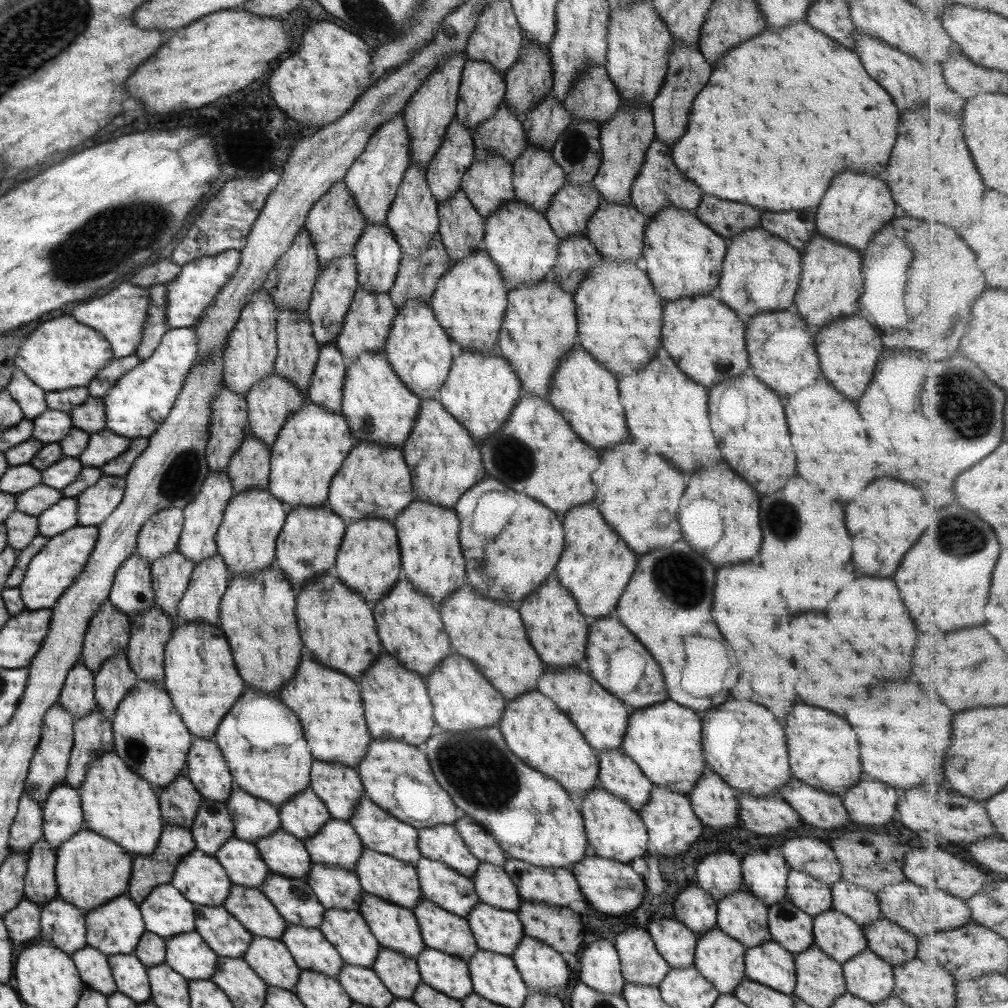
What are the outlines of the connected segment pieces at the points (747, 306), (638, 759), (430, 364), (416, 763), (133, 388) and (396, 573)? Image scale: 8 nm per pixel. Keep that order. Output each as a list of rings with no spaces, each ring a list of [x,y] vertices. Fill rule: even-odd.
[[[761,228],[745,229],[729,237],[715,296],[733,312],[745,314],[745,320],[757,313],[785,311],[793,304],[799,284],[800,253]]]
[[[665,700],[661,704],[653,704],[653,706],[642,709],[630,710],[627,728],[619,749],[635,762],[645,778],[651,781],[652,786],[665,787],[669,791],[687,795],[695,787],[695,783],[701,777],[703,767],[706,765],[706,762],[703,762],[704,754],[701,742],[699,742],[699,736],[701,736],[701,722],[699,720],[700,718],[695,712],[675,704],[671,700]]]
[[[409,299],[397,309],[383,347],[385,359],[411,393],[420,399],[437,398],[456,354],[453,342],[437,323],[428,303]]]
[[[371,738],[369,745],[367,745],[365,757],[361,759],[361,762],[355,769],[358,772],[364,793],[369,797],[369,800],[378,807],[381,807],[381,809],[389,815],[397,818],[397,820],[407,823],[416,829],[431,827],[437,824],[452,825],[462,813],[457,806],[453,804],[453,801],[449,798],[449,794],[438,785],[435,777],[431,774],[431,770],[429,770],[429,766],[427,766],[427,760],[425,760],[425,758],[426,756],[422,748],[411,746],[409,743],[404,743],[397,739]],[[403,774],[407,774],[407,778],[411,778],[413,782],[417,782],[417,784],[431,796],[431,802],[433,802],[435,808],[433,808],[433,812],[427,816],[427,820],[413,820],[413,818],[409,818],[409,816],[403,812],[401,804],[393,798],[393,794],[395,794],[395,778],[397,778],[397,776],[403,776]]]
[[[188,328],[167,329],[149,358],[121,375],[101,398],[105,406],[105,427],[123,438],[148,438],[173,408],[183,381],[197,357],[195,332]]]
[[[379,518],[347,522],[332,573],[343,585],[357,591],[364,602],[372,606],[385,593],[389,593],[393,583],[401,578],[399,550],[396,530],[391,522]]]

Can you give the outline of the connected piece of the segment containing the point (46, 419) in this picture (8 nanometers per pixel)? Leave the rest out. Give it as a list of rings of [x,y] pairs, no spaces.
[[[45,409],[32,422],[31,437],[39,440],[43,445],[52,442],[58,443],[73,427],[68,413],[49,409]]]

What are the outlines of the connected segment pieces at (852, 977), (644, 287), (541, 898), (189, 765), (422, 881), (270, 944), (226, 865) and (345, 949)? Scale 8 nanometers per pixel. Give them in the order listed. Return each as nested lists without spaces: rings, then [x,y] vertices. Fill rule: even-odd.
[[[869,949],[841,964],[845,990],[871,1004],[893,992],[892,966]]]
[[[599,255],[597,265],[587,269],[572,299],[577,316],[577,345],[593,354],[593,358],[597,358],[597,362],[601,362],[607,370],[629,370],[629,364],[621,356],[621,342],[627,338],[639,338],[641,342],[647,342],[647,350],[651,352],[659,348],[663,300],[653,290],[642,265],[631,261],[609,263]]]
[[[511,857],[503,868],[522,901],[567,907],[570,902],[584,900],[569,868],[533,866]]]
[[[191,737],[184,775],[201,798],[225,803],[234,785],[223,755],[213,739]]]
[[[419,857],[413,865],[422,898],[429,899],[443,910],[467,918],[473,905],[480,902],[472,880],[461,876],[442,862]]]
[[[253,935],[242,959],[267,986],[294,990],[299,967],[279,939]]]
[[[235,836],[227,839],[214,857],[233,885],[261,890],[265,877],[271,874],[254,843],[242,841]]]
[[[329,907],[318,929],[344,964],[371,968],[380,946],[358,911]]]

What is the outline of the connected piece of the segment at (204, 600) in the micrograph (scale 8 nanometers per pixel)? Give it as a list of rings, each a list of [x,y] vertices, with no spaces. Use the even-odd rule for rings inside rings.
[[[219,554],[194,564],[187,589],[177,604],[178,625],[199,621],[218,626],[219,602],[230,579]]]

